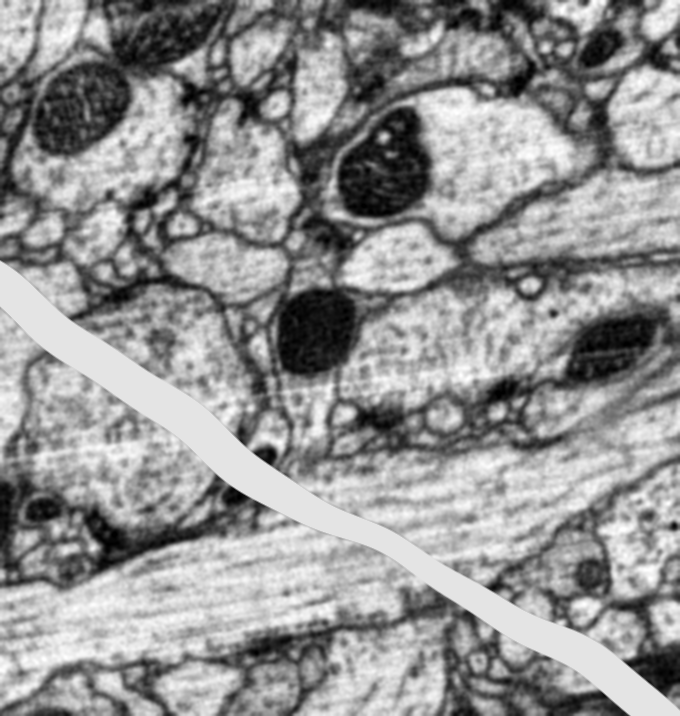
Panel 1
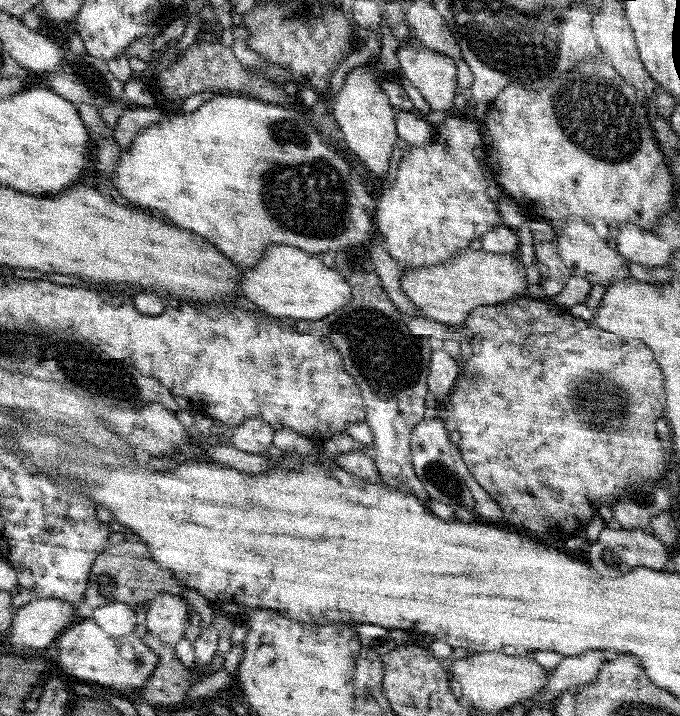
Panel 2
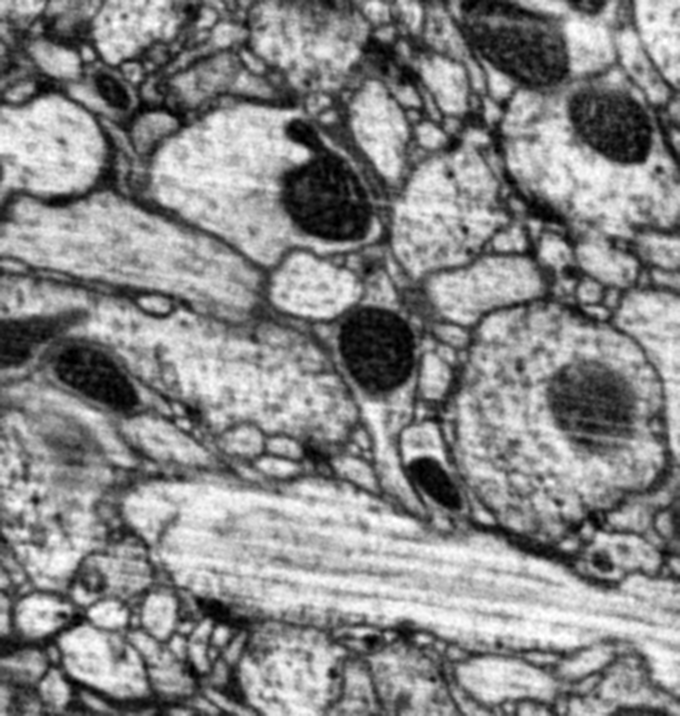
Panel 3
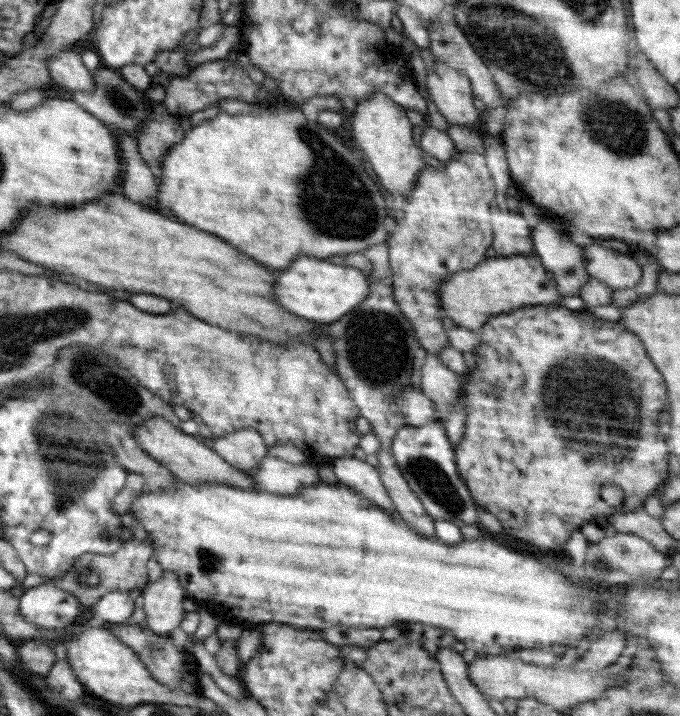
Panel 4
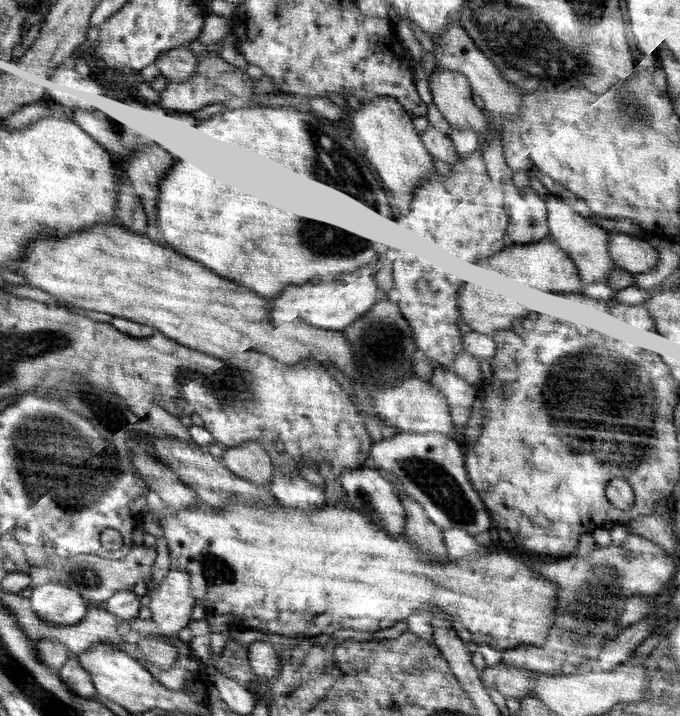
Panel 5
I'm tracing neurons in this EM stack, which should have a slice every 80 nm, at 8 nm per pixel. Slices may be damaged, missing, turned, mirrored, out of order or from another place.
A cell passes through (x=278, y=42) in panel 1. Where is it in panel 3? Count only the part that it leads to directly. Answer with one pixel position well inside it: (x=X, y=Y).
(x=448, y=81)

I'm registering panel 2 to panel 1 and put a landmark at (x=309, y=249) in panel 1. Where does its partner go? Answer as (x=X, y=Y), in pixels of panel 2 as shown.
(x=373, y=268)

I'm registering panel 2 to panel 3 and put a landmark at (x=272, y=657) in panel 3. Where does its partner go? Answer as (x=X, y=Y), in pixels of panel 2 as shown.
(x=281, y=657)

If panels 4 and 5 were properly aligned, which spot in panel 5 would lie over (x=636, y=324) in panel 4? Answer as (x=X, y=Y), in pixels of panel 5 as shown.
(x=649, y=309)

